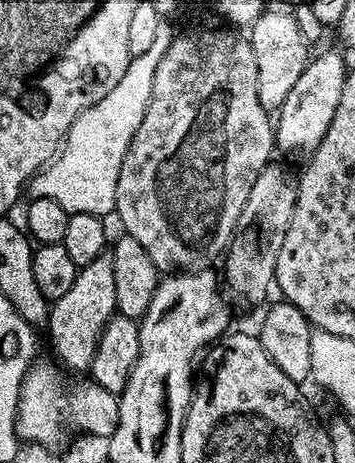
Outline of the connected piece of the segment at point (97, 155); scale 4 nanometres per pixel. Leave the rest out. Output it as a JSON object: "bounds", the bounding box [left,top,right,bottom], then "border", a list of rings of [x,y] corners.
{"bounds":[27,18,175,218],"border":[[[162,18],[156,28],[155,42],[143,54],[130,59],[127,70],[115,87],[104,98],[99,98],[95,106],[83,110],[65,136],[63,149],[48,165],[49,184],[42,178],[34,178],[27,185],[32,199],[55,199],[61,207],[68,210],[80,210],[83,214],[95,214],[102,218],[114,211],[113,191],[119,182],[121,159],[127,154],[143,114],[147,114],[147,102],[151,102],[151,86],[155,83],[155,70],[163,62],[163,54],[173,41],[175,29],[169,20]]]}

